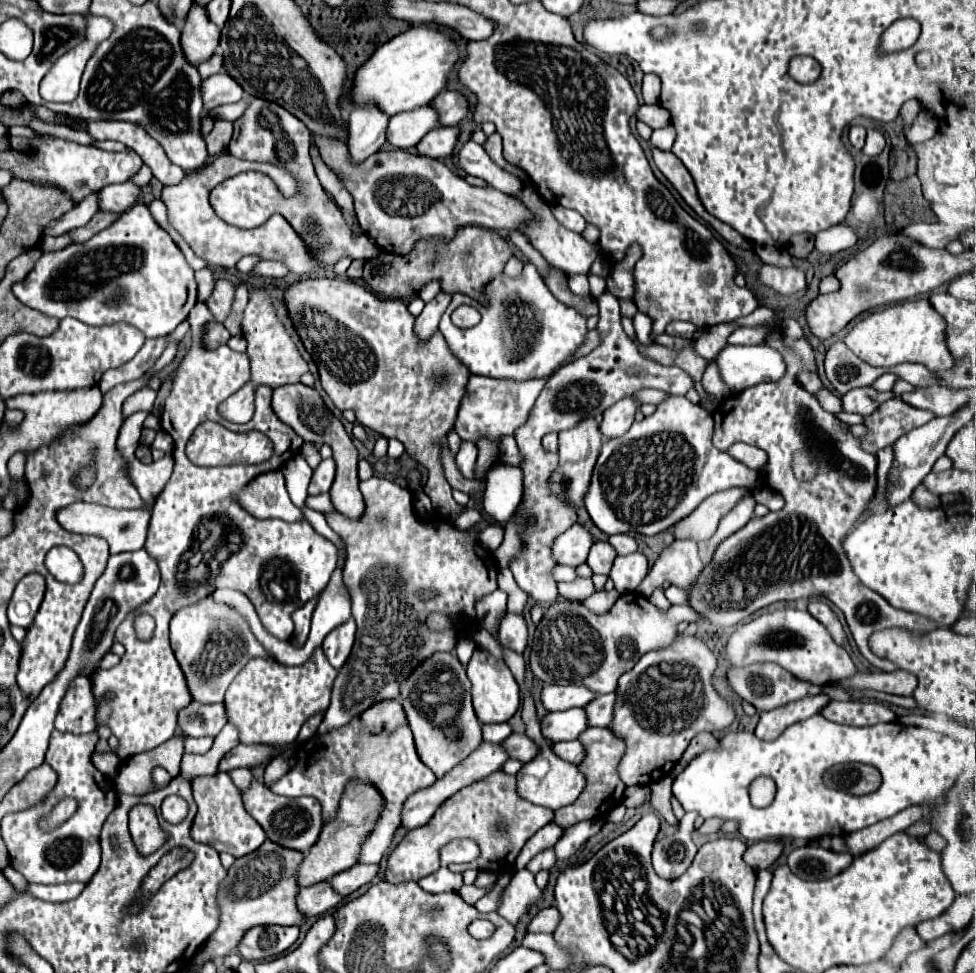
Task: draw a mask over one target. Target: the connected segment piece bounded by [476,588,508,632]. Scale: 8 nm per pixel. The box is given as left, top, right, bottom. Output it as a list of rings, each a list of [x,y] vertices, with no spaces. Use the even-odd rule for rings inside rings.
[[[498,588],[498,590],[494,590],[492,594],[484,596],[484,598],[476,604],[478,620],[480,620],[480,624],[482,624],[488,632],[492,632],[492,626],[496,624],[496,616],[506,610],[506,598],[508,598],[508,594]]]

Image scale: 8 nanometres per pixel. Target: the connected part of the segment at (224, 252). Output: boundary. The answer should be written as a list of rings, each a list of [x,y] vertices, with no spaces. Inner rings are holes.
[[[224,152],[220,154],[214,162],[210,162],[206,168],[188,174],[178,186],[164,186],[162,190],[162,200],[168,206],[168,220],[170,224],[182,234],[182,238],[190,244],[190,248],[196,252],[196,256],[208,260],[210,266],[222,266],[222,268],[234,268],[236,262],[246,256],[246,254],[258,254],[264,260],[280,260],[284,262],[290,272],[304,276],[304,274],[312,274],[316,270],[326,270],[326,264],[320,264],[320,260],[310,252],[310,248],[306,248],[306,242],[302,238],[298,238],[298,232],[294,232],[294,228],[286,222],[284,216],[274,214],[266,224],[252,228],[252,230],[242,230],[242,228],[234,228],[230,224],[226,224],[224,220],[220,220],[216,216],[216,212],[212,210],[210,202],[208,202],[208,194],[214,186],[218,186],[222,180],[228,180],[240,172],[248,172],[248,170],[258,170],[258,172],[266,172],[280,188],[280,192],[284,196],[296,196],[298,194],[298,180],[294,178],[294,174],[288,174],[286,168],[282,166],[274,166],[274,164],[264,164],[264,162],[248,162],[248,160],[240,160],[234,158],[232,154]]]

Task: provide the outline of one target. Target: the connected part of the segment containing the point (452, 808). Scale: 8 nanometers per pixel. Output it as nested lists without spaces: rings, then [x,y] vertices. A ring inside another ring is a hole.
[[[502,770],[490,774],[484,780],[478,780],[466,788],[462,788],[458,794],[448,798],[434,818],[416,830],[410,830],[408,836],[392,850],[388,856],[388,868],[386,868],[386,880],[392,884],[398,884],[402,880],[420,880],[422,876],[428,876],[440,868],[438,850],[442,844],[450,842],[452,838],[472,838],[478,842],[482,854],[478,860],[470,864],[452,864],[448,866],[452,872],[464,872],[468,868],[474,870],[490,870],[494,874],[514,872],[514,862],[518,852],[522,850],[524,842],[536,834],[542,826],[550,824],[554,820],[554,810],[534,806],[532,802],[526,802],[524,798],[518,798],[516,790],[516,776],[510,776]],[[496,822],[506,824],[506,832],[498,834],[494,830]]]

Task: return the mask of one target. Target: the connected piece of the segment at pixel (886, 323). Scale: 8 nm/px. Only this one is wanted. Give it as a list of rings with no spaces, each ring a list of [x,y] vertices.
[[[926,298],[906,300],[886,306],[880,312],[868,314],[856,322],[842,340],[858,358],[872,366],[896,366],[902,362],[918,362],[926,368],[942,374],[954,366],[954,360],[946,348],[944,320],[936,314]]]

